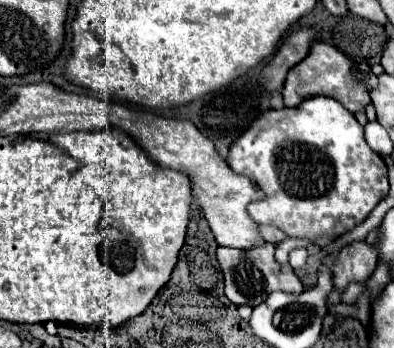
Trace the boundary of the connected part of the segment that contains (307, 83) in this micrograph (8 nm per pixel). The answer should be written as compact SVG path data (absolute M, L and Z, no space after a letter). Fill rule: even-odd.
M314 41L310 55L300 65L290 69L284 81L282 97L286 107L296 107L312 95L324 95L324 97L336 99L348 111L356 113L356 111L364 111L364 107L370 103L370 89L376 85L378 85L378 77L370 71L368 63L352 61L334 45L328 45L324 41Z

